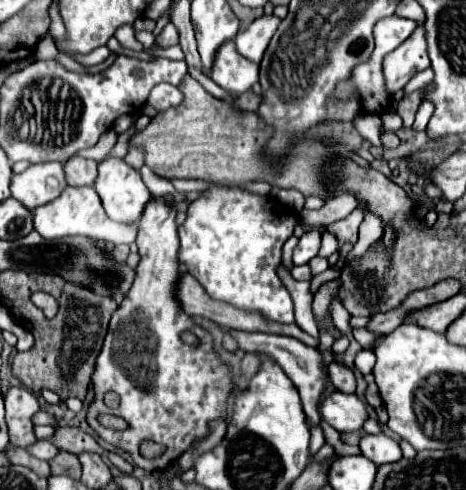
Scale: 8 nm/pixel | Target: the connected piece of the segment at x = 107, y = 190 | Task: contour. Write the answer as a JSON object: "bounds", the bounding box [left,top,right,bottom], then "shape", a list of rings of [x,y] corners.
{"bounds":[95,158,151,222],"shape":[[[107,158],[99,162],[95,190],[103,202],[105,212],[117,222],[137,222],[151,200],[141,174],[123,158]]]}

